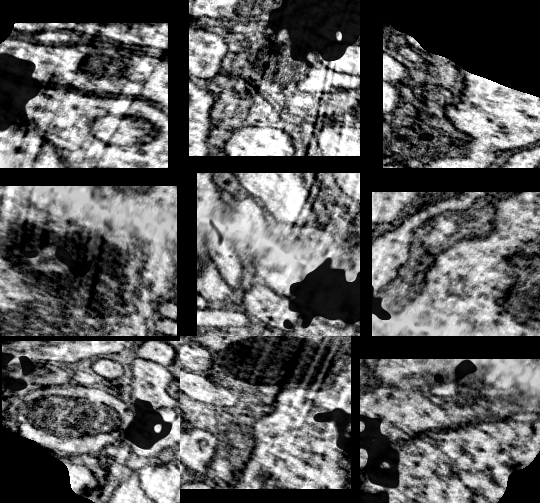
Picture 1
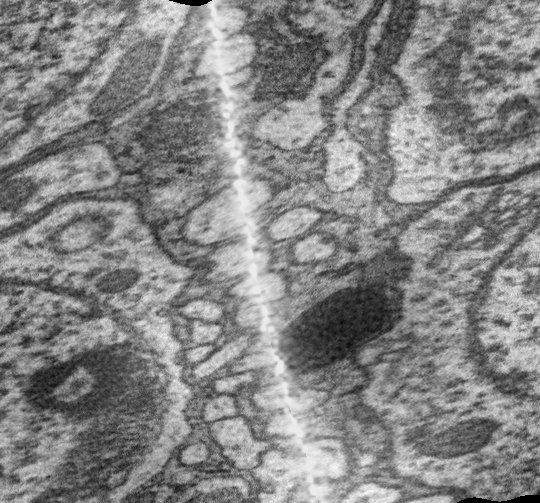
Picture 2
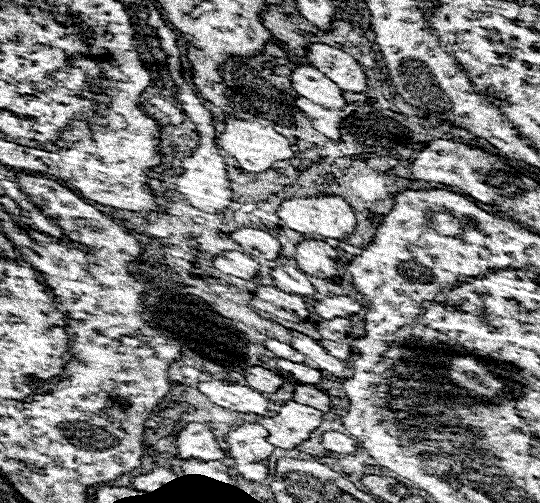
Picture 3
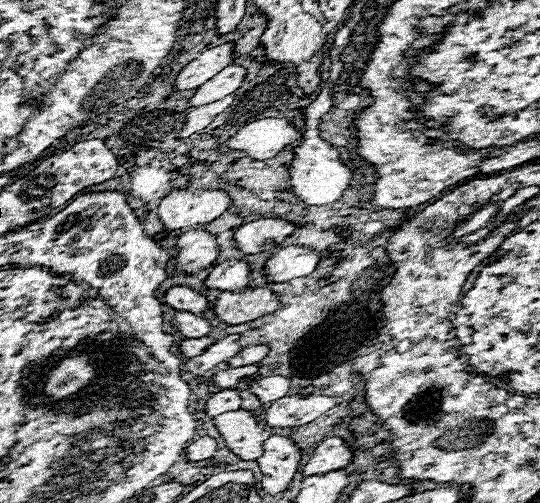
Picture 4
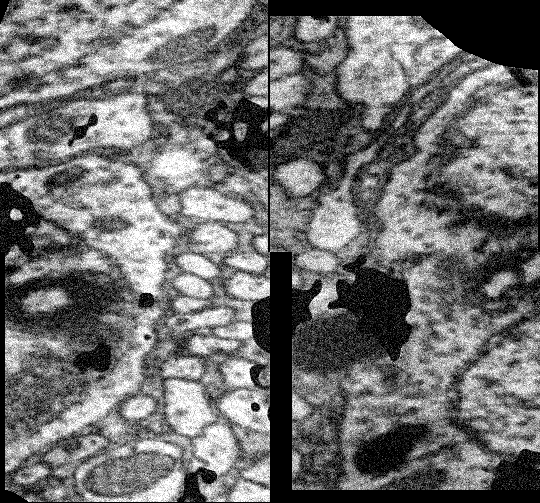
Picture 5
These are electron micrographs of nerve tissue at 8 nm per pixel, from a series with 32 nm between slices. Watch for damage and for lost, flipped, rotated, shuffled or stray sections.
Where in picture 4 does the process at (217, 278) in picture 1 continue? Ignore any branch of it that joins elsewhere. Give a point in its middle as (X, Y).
(190, 326)

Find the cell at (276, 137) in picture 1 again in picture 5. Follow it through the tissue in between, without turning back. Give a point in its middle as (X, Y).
(200, 203)

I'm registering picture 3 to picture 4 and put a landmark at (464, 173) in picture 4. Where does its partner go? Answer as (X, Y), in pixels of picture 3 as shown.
(58, 174)

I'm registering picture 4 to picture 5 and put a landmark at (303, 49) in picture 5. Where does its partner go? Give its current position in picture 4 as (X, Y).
(222, 47)

